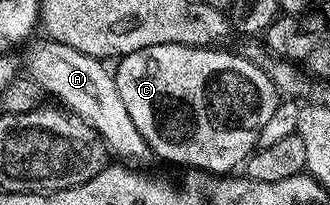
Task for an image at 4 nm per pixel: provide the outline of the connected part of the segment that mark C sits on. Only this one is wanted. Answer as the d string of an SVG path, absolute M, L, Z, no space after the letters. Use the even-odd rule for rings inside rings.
M159 44L158 46L146 46L142 50L134 50L130 54L119 57L115 65L114 75L118 94L122 94L122 103L126 105L126 111L130 113L130 119L134 121L134 126L138 126L138 134L148 143L149 148L157 157L169 160L172 164L185 164L188 168L201 168L204 172L228 172L231 168L236 168L245 163L248 157L256 151L260 144L262 126L266 126L266 121L270 119L270 114L274 114L278 103L278 93L273 86L272 80L268 77L267 71L263 67L251 64L244 56L235 56L232 52L219 52L221 49L216 46L207 48L191 48L185 44Z

